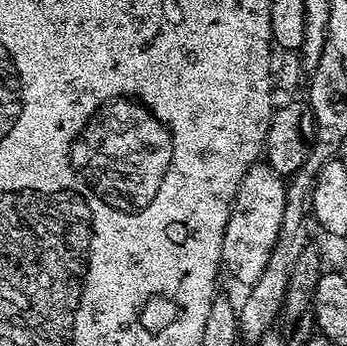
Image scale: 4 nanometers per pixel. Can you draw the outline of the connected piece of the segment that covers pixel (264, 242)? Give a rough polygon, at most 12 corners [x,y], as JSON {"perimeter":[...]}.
{"perimeter":[[251,166],[231,203],[222,265],[259,279],[281,232],[287,182]]}

